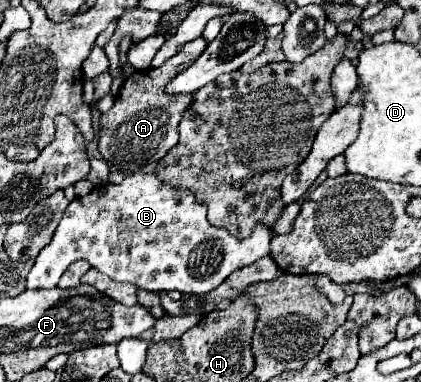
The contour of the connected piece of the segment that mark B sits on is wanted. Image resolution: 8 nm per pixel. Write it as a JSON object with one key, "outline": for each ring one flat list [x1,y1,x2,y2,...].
{"outline":[[134,172,126,176,122,184,104,184,98,188,98,192,94,188,88,196,74,198,68,204,52,242,40,250,28,274,26,288,54,288,70,264,76,260,86,260,92,268,100,270,112,280,130,282,150,292,180,290,182,294,206,294,218,288,234,270,252,266,260,258,270,256,270,238,272,232,264,224,258,224,248,238,240,240,230,236,226,230,216,228,206,220,206,206,198,204,192,194,168,188,154,174]]}

